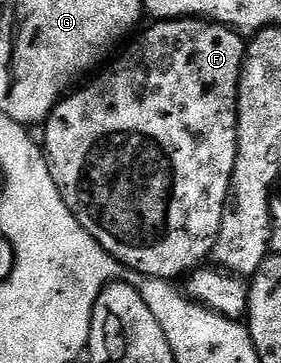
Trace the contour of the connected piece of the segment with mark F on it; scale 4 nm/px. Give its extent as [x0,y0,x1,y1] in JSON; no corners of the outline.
[43,18,247,280]

